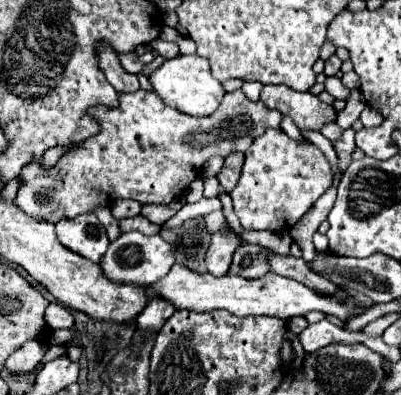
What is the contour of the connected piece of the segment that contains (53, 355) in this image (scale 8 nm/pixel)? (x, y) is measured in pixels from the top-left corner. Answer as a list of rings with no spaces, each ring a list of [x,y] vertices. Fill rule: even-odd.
[[[52,345],[44,355],[43,359],[41,360],[40,364],[36,367],[36,371],[42,369],[42,367],[54,359],[58,358],[59,356],[65,354],[66,350],[63,345]]]

